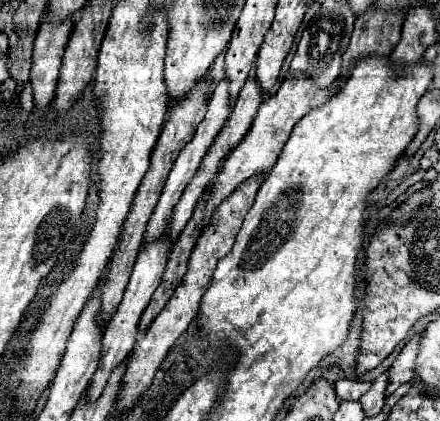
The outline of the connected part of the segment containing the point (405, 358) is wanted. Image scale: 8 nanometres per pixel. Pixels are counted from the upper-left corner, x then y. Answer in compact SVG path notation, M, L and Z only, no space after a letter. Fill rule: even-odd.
M413 336L405 348L401 350L401 354L397 356L397 360L393 362L389 374L389 388L387 388L387 396L393 394L401 384L405 382L411 382L415 378L415 362L417 362L417 354L419 354L419 342L421 342L421 336Z

